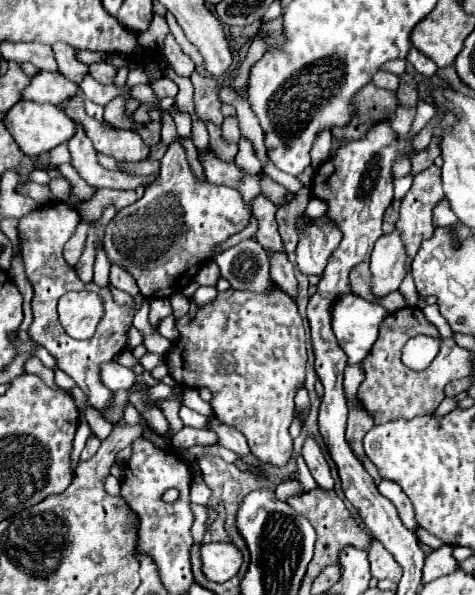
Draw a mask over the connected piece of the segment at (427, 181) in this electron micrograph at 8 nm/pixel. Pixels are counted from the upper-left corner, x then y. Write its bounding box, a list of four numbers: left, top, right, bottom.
[397,168,445,258]

